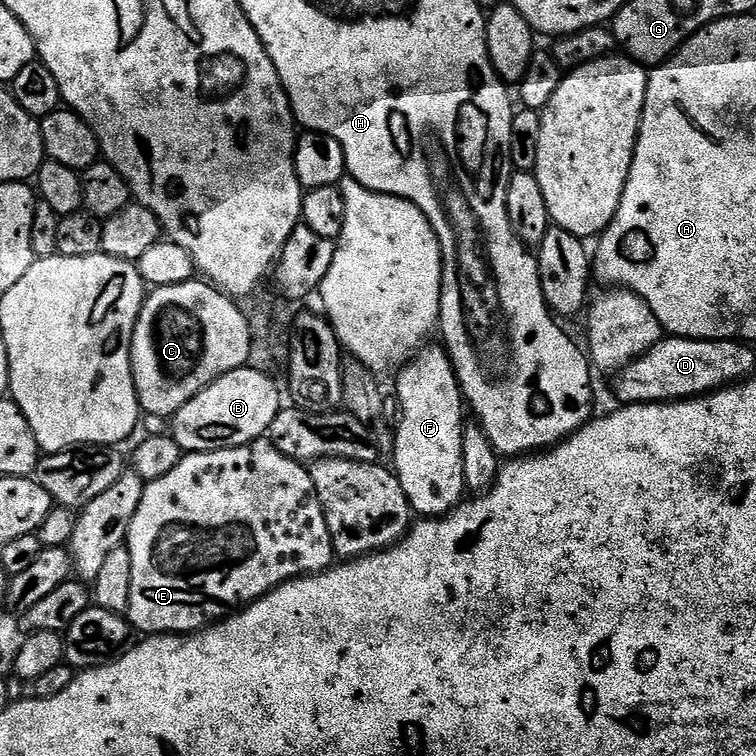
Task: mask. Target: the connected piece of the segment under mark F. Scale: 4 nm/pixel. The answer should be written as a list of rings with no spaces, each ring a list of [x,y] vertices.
[[[421,347],[414,358],[409,359],[399,369],[401,372],[396,380],[396,400],[400,403],[400,425],[395,425],[394,428],[394,447],[390,460],[413,513],[424,518],[435,518],[447,516],[466,496],[462,474],[462,438],[466,427],[466,419],[464,420],[466,401],[460,391],[460,381],[456,379],[451,356],[443,347],[428,347]]]

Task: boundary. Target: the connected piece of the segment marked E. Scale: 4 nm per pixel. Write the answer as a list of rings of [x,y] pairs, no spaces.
[[[271,442],[243,444],[241,448],[227,448],[213,452],[190,452],[181,455],[178,466],[162,478],[151,481],[145,487],[137,513],[130,517],[126,533],[126,547],[130,554],[130,602],[126,619],[140,634],[195,634],[225,619],[229,614],[262,599],[280,584],[296,580],[300,576],[314,576],[326,572],[334,564],[332,535],[326,526],[322,502],[312,481],[312,473],[299,460],[282,455]]]

